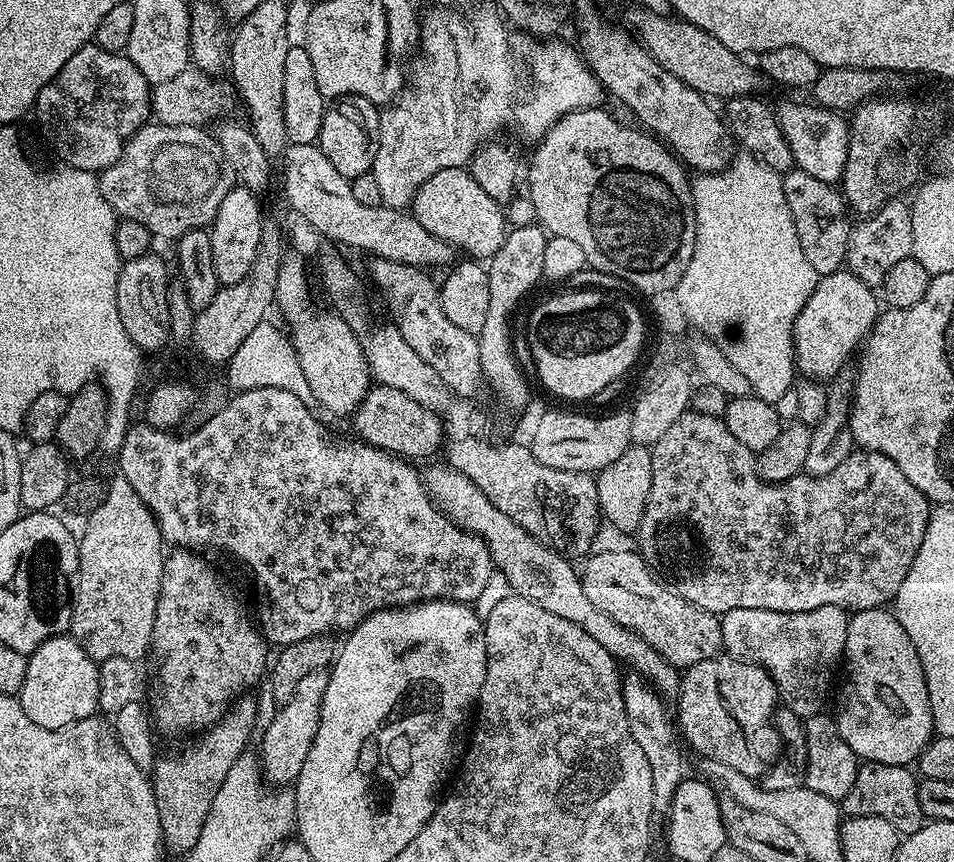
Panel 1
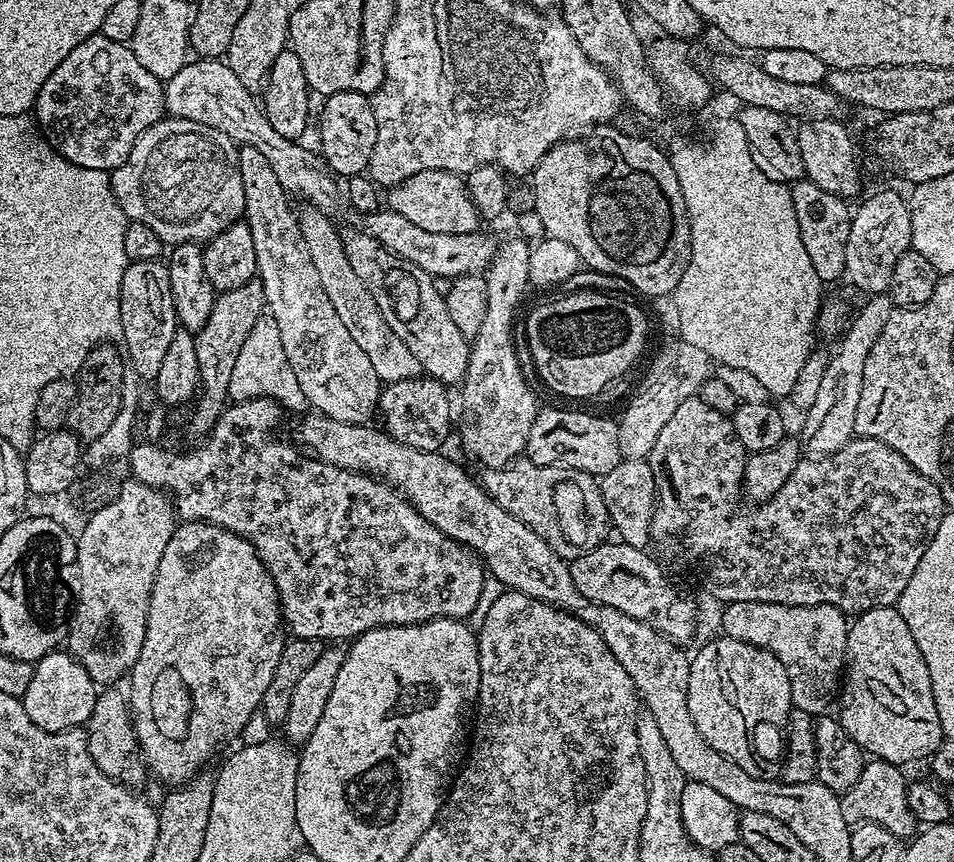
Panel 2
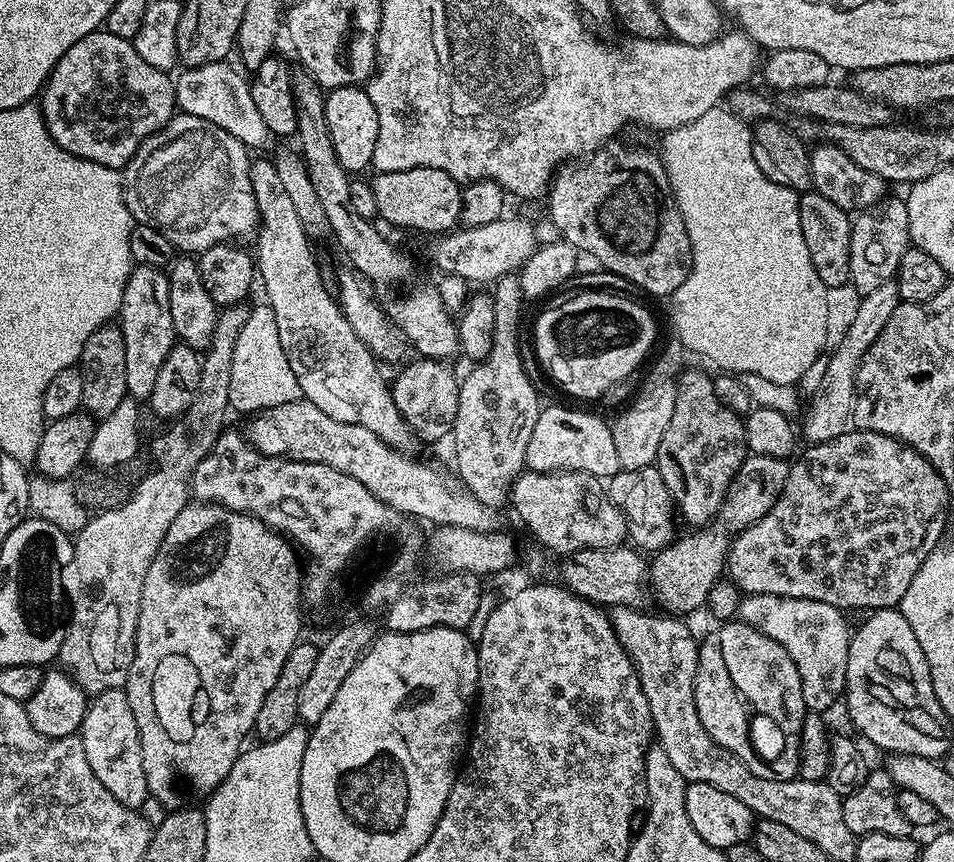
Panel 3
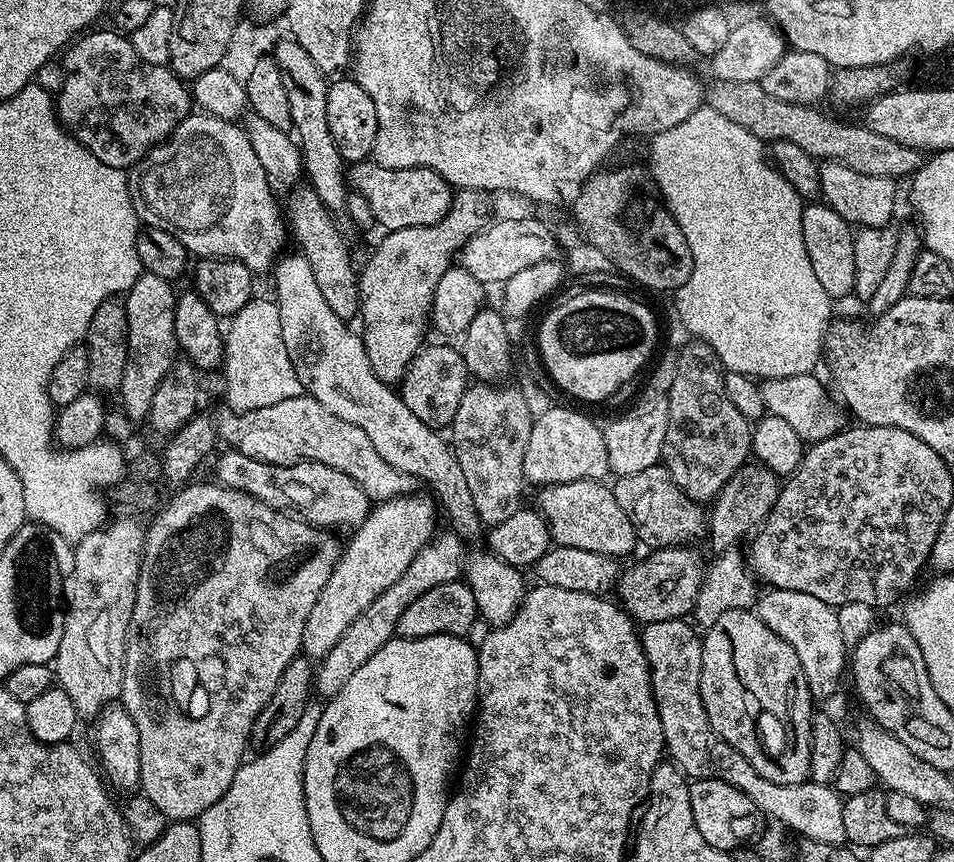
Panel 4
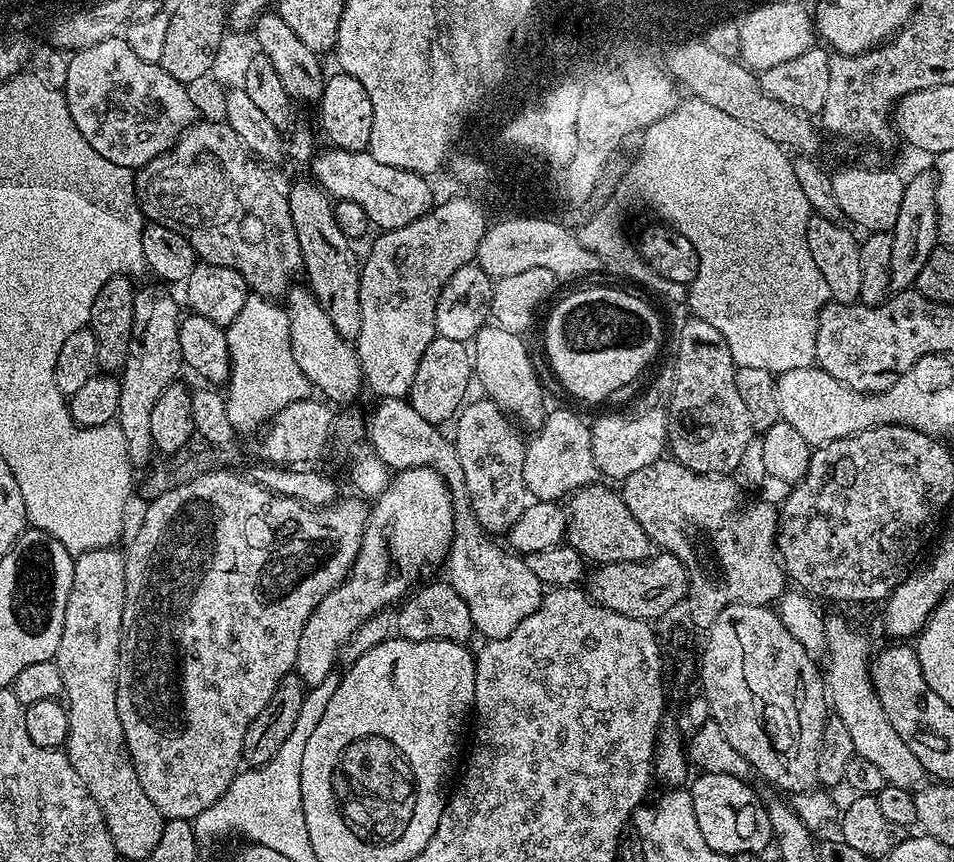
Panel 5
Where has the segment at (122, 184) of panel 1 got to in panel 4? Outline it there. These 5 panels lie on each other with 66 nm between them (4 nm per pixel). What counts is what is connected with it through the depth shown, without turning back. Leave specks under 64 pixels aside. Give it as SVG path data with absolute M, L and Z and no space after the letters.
M189 114L185 120L181 120L177 124L176 129L172 131L168 139L156 144L137 164L132 165L130 183L138 193L139 203L143 207L145 204L157 216L153 216L157 221L163 222L167 227L171 228L182 242L182 246L186 246L186 250L193 257L211 258L213 256L221 256L223 260L237 260L245 264L252 273L260 274L260 272L264 271L264 273L267 273L281 255L282 249L280 247L284 244L284 234L286 238L286 220L282 215L281 205L280 208L276 205L276 196L272 193L271 186L273 187L273 185L270 183L270 177L266 174L262 162L258 162L258 154L254 154L247 131L239 123L207 114Z

